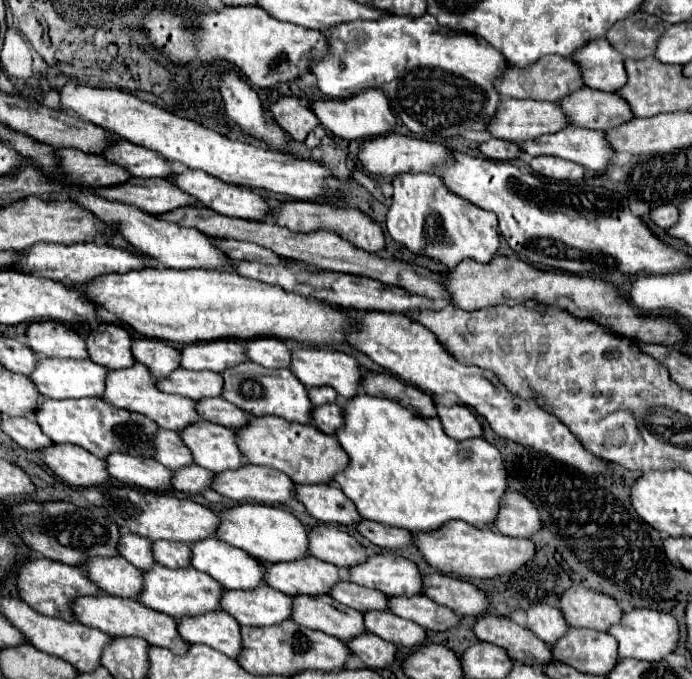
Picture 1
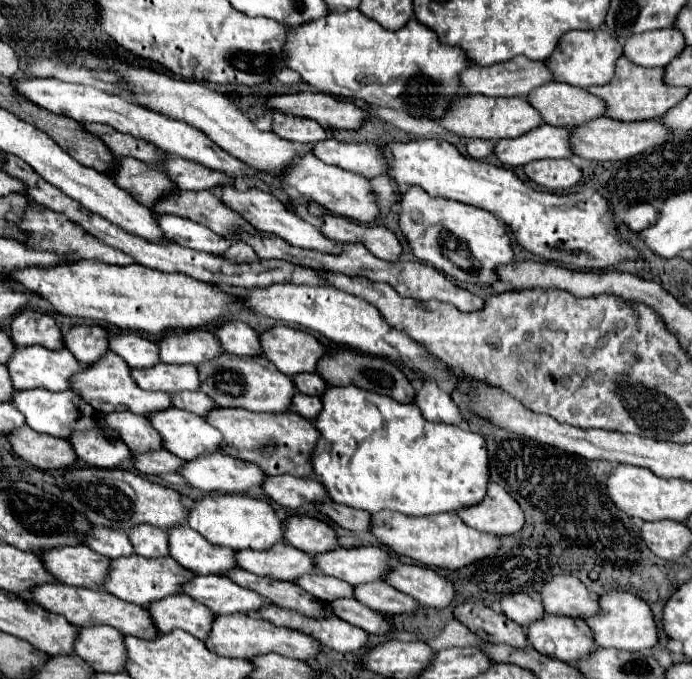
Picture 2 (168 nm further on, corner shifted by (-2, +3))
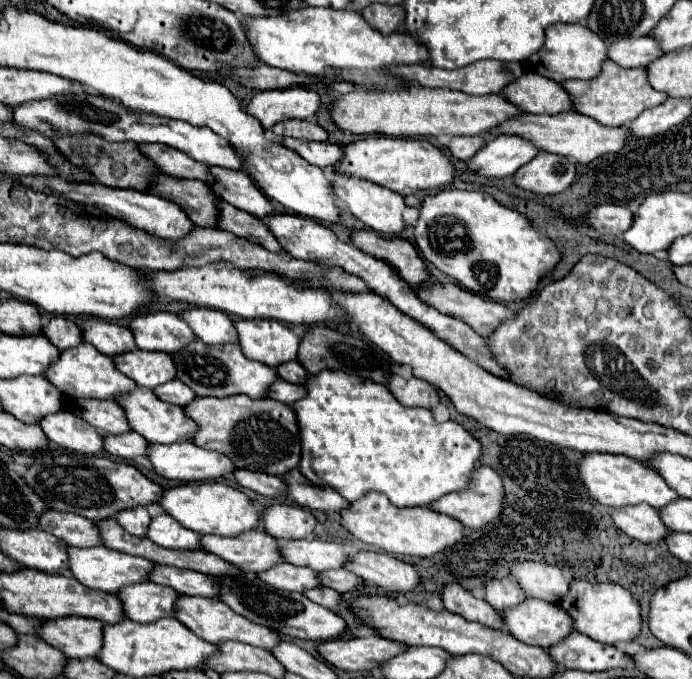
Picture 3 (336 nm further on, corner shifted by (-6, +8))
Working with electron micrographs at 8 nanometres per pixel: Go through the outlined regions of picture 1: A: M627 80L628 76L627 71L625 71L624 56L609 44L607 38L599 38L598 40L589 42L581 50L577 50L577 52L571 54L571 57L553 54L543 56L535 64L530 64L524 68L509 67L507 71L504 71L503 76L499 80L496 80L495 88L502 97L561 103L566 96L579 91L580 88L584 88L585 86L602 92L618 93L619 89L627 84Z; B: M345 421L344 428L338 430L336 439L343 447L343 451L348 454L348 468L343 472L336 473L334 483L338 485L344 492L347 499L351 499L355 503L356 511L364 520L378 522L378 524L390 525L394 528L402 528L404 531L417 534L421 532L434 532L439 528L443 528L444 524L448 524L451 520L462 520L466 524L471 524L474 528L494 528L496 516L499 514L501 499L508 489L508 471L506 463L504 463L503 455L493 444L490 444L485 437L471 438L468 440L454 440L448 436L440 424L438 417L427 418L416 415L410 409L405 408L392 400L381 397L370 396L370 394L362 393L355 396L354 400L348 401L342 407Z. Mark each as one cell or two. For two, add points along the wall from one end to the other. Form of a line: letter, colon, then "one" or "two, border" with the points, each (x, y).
A: two, border (571, 56), (580, 68), (580, 74), (585, 85)
B: one

